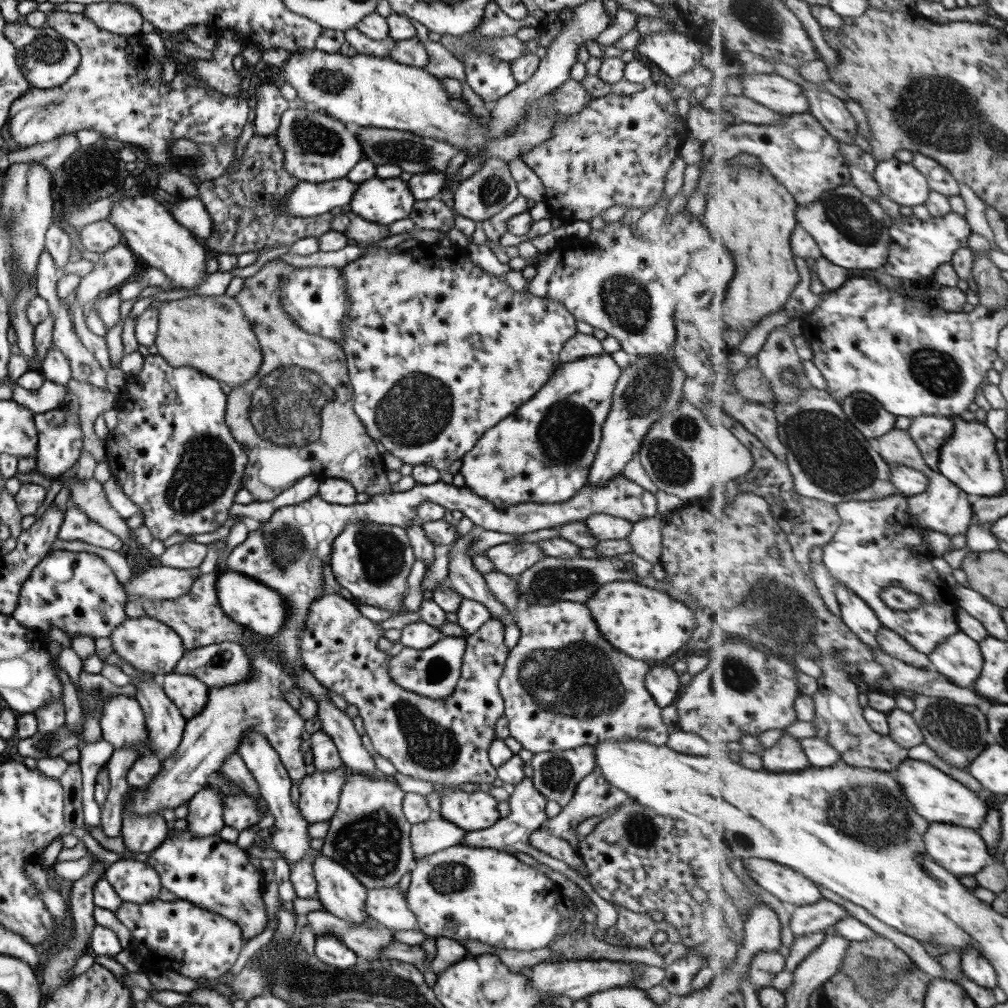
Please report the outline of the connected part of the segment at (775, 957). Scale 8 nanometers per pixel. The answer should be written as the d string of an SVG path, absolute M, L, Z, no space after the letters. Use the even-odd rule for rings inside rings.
M778 949L757 953L750 968L751 983L755 992L772 986L775 975L785 969L785 960L787 957L785 958Z

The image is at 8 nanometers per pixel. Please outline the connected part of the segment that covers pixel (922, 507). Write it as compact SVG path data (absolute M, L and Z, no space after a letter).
M930 469L926 474L929 477L929 488L923 493L908 497L909 514L913 514L917 522L930 530L937 530L952 537L967 534L969 526L975 523L972 497L938 470Z

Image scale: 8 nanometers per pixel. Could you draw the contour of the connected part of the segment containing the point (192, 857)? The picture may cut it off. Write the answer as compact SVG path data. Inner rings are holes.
M169 827L161 844L147 854L149 857L146 863L158 874L162 888L167 889L181 900L237 923L241 929L241 940L249 940L265 928L267 912L265 912L265 904L261 898L264 886L261 881L262 869L255 870L249 862L246 851L237 847L235 842L223 841L218 834L197 837L187 829L173 832L171 835Z

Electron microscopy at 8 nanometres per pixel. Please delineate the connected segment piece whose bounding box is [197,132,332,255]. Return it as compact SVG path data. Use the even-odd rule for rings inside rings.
M275 132L269 138L253 136L247 141L237 169L231 173L203 181L197 186L198 199L213 222L213 231L201 242L211 254L240 255L264 246L279 247L327 232L331 228L332 215L327 212L317 216L289 216L283 212L283 195L293 191L299 180L283 168L283 150L277 144Z

